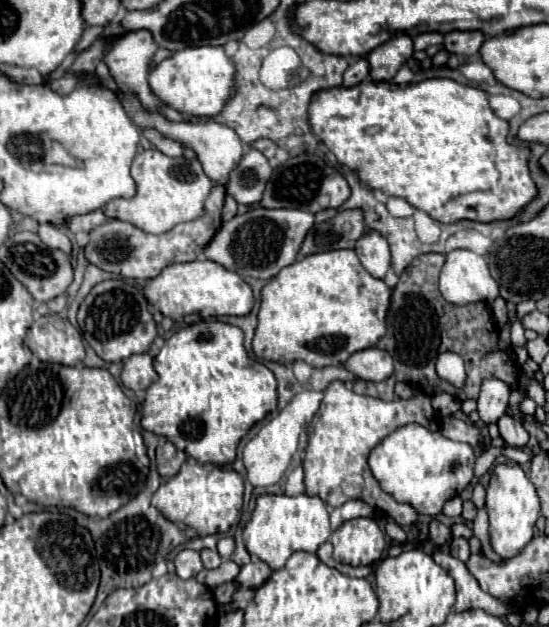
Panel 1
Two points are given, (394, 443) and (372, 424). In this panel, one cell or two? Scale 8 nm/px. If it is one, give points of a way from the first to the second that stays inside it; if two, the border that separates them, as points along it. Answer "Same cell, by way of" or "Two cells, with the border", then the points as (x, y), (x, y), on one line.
Two cells, with the border (376, 478), (371, 474), (368, 457), (371, 450), (383, 438), (386, 438), (393, 430), (412, 423), (420, 424), (427, 428), (427, 430), (432, 431)

